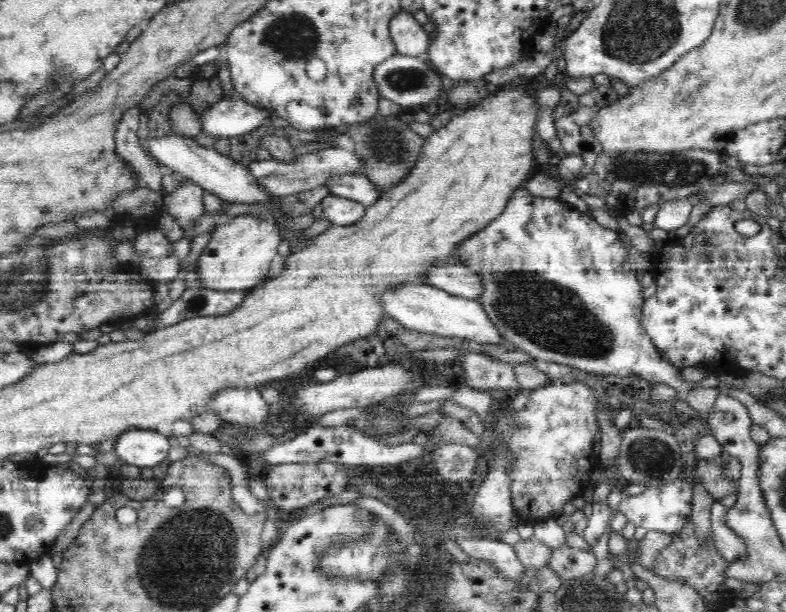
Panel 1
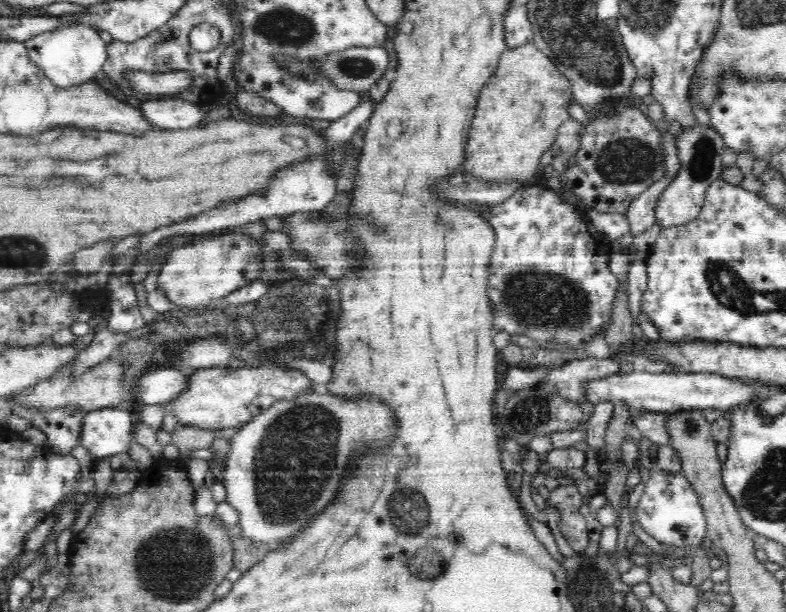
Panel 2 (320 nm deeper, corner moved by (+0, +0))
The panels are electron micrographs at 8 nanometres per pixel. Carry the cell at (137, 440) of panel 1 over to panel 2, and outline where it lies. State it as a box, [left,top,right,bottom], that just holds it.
[80,409,132,461]

